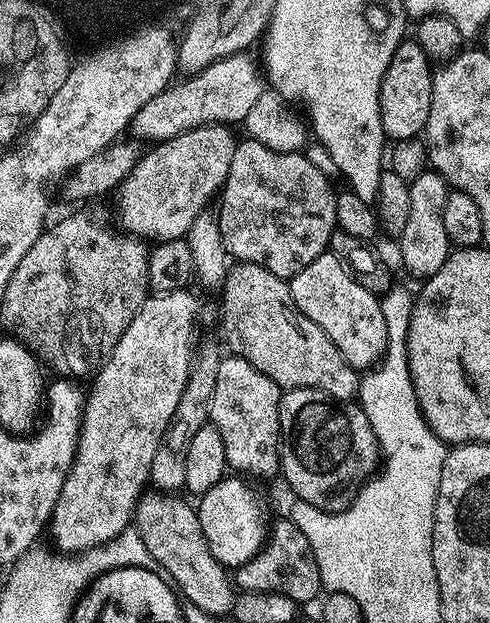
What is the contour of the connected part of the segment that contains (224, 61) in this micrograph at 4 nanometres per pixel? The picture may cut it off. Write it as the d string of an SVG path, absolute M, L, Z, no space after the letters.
M245 51L221 58L190 75L187 81L179 80L160 91L160 95L148 99L148 103L136 111L132 122L133 136L143 143L157 143L201 125L245 122L248 111L264 91L264 69L254 62L252 54Z

